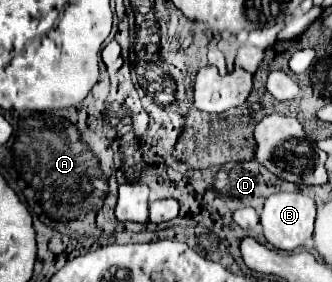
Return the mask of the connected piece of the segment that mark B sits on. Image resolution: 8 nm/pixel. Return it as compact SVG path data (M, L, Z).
M303 193L267 197L261 225L267 243L279 251L295 251L313 235L315 201Z

